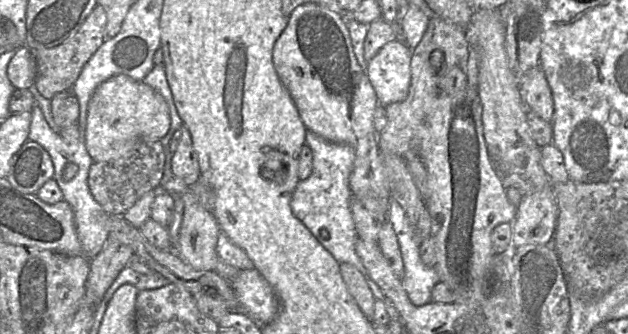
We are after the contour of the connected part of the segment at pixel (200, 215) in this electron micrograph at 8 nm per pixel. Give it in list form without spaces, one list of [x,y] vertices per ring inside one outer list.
[[[174,175],[164,185],[164,190],[172,196],[181,196],[184,203],[179,237],[177,243],[172,246],[172,251],[174,251],[184,263],[191,266],[194,270],[214,271],[222,278],[232,282],[236,278],[239,269],[226,264],[217,254],[216,246],[221,230],[213,214],[200,206],[194,195],[190,192],[189,186]]]

